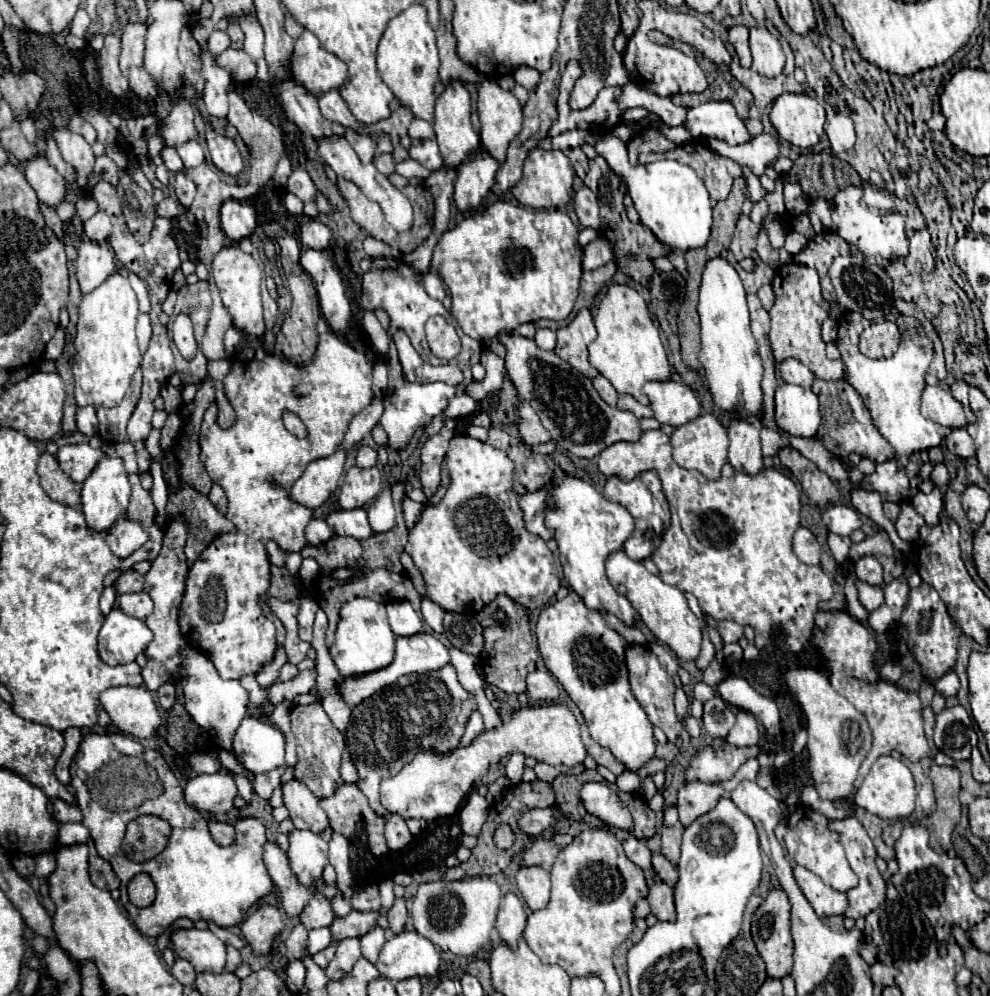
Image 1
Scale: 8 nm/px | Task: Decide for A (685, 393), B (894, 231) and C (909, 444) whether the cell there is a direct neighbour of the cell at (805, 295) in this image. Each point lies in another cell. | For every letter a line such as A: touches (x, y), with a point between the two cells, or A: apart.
A: apart
B: apart
C: touches (845, 368)

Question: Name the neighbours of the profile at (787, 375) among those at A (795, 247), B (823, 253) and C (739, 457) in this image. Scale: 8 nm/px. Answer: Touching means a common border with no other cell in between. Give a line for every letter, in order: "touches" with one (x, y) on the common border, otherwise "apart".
A: apart
B: apart
C: apart

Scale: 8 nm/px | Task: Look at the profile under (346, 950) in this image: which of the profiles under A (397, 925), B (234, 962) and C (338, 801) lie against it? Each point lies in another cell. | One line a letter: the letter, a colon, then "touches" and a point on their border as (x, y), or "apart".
A: apart
B: apart
C: apart

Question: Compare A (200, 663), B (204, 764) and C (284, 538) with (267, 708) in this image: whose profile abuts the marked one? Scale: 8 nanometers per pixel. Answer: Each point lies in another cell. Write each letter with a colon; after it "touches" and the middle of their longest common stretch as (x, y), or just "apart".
A: touches (247, 696)
B: apart
C: touches (246, 674)

